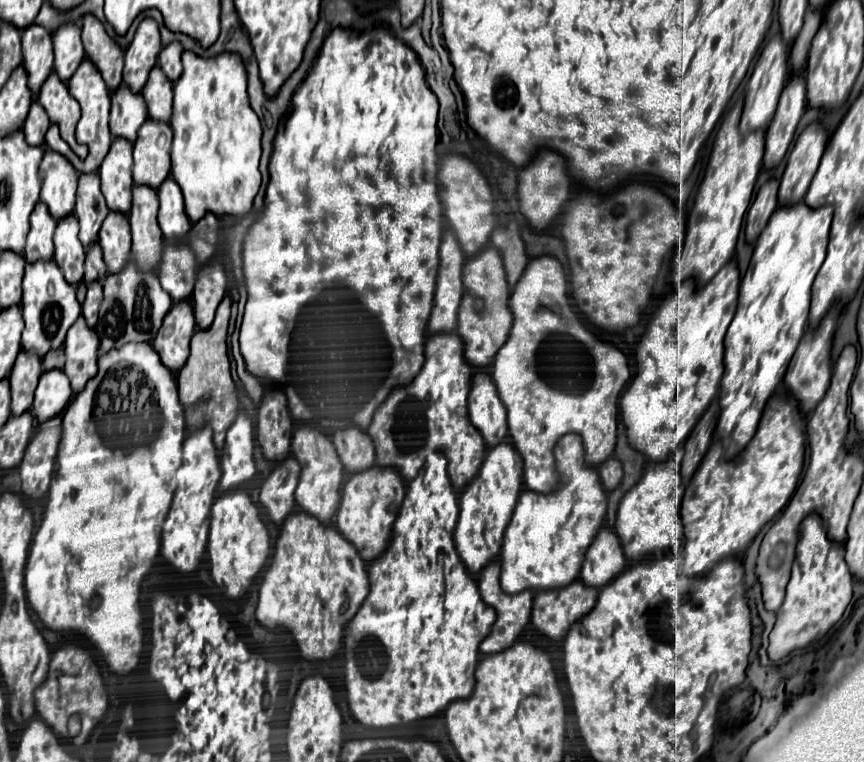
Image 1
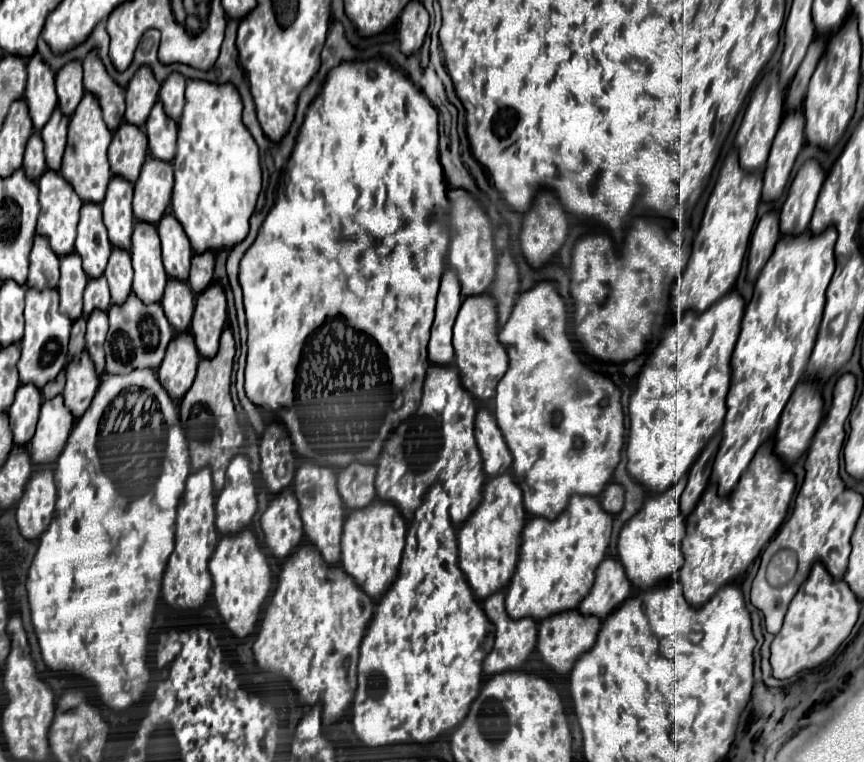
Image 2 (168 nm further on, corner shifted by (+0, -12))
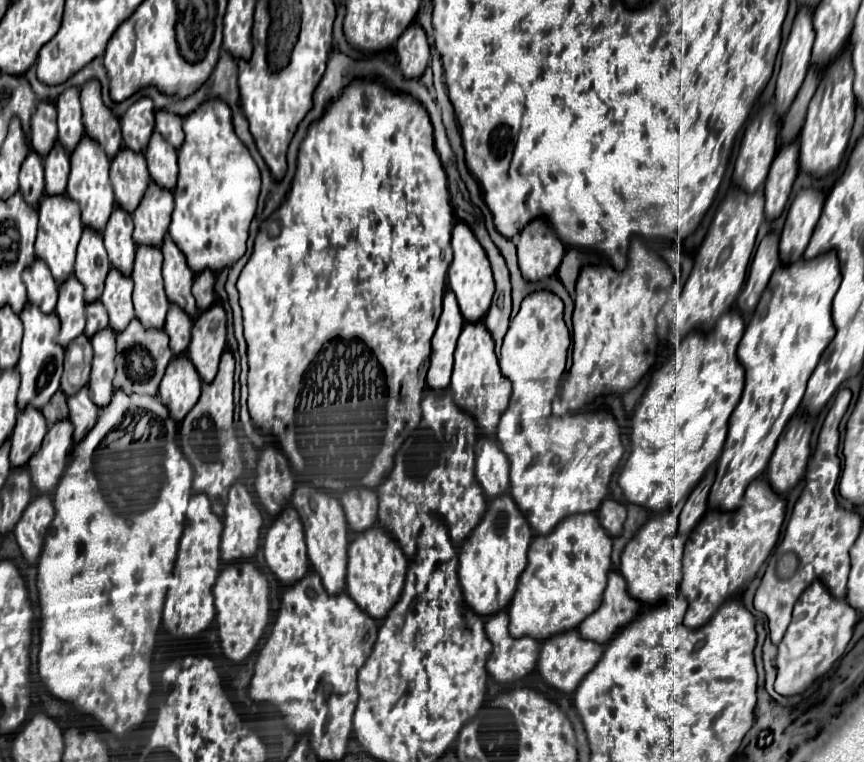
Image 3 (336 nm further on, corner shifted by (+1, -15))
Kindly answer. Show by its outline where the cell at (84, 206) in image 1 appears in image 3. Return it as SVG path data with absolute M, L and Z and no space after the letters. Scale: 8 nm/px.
M84 227L82 239L78 243L74 275L84 285L84 299L88 303L100 299L110 267L112 265L102 243L102 233L94 231L92 227Z

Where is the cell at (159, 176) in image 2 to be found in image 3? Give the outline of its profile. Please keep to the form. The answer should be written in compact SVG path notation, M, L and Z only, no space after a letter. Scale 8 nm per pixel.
M150 183L140 205L132 213L134 219L134 241L138 245L160 247L166 237L170 215L174 209L174 195L170 189Z

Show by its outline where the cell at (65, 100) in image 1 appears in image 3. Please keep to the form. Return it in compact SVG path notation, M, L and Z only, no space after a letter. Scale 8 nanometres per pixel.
M60 141L54 143L50 153L44 157L44 179L46 179L46 193L60 195L66 191L70 173L70 155Z

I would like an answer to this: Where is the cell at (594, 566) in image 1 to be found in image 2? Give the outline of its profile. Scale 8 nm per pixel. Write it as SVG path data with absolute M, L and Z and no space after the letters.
M607 558L599 564L595 584L589 596L581 602L579 612L583 616L597 616L599 620L605 620L631 596L631 592L633 588L623 572L623 566L617 560Z

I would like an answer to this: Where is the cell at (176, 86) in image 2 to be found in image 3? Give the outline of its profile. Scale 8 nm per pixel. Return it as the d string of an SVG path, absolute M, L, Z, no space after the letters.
M158 109L156 111L156 129L176 149L182 145L184 131L182 131L182 117L180 115L174 115L174 113L166 111L166 109Z

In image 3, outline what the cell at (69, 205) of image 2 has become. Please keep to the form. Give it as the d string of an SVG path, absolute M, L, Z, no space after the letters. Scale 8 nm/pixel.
M44 195L38 203L38 237L36 237L36 255L46 261L50 267L56 283L62 283L68 275L74 271L74 257L76 257L76 245L80 241L82 233L82 219L78 211L78 203L70 199L68 195Z

